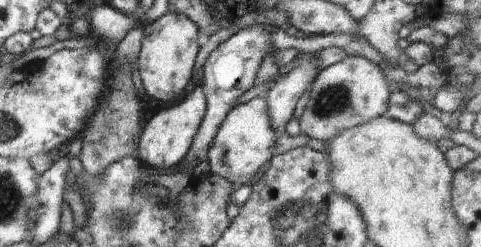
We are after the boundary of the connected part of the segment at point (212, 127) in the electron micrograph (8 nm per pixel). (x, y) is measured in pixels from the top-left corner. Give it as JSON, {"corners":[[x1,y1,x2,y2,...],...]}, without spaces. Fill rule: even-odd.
{"corners":[[259,20,257,24,245,29,242,28,230,36,214,49,206,59,203,65,204,80,202,80,202,88,207,98,207,109,193,143,183,158,183,173,187,173,192,177,193,168,196,168,196,165,203,160,208,160,209,148,226,115,234,108,234,103,238,100,238,97,254,86,262,59,270,50,273,50,269,32,269,27]]}

